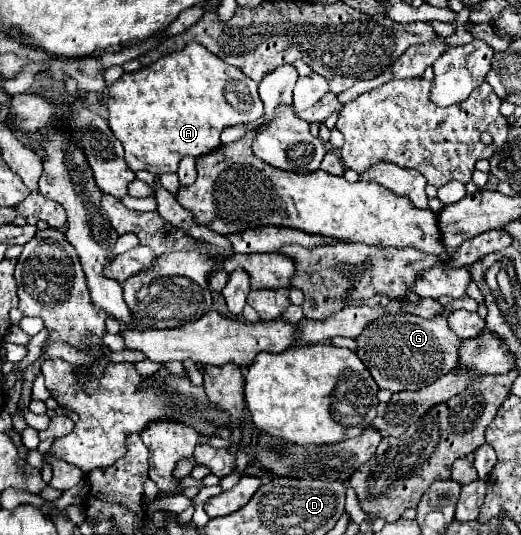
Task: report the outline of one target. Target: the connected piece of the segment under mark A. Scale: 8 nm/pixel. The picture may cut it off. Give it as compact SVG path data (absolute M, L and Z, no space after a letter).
M190 42L184 50L166 54L152 66L140 68L132 74L124 74L120 80L116 80L110 86L108 112L108 126L122 142L126 152L126 164L130 166L130 170L148 170L152 174L164 174L176 172L178 162L184 156L198 158L214 152L222 144L220 134L224 128L260 120L264 116L264 106L258 96L256 82L252 82L234 66L228 66L224 60L212 56L204 46Z

